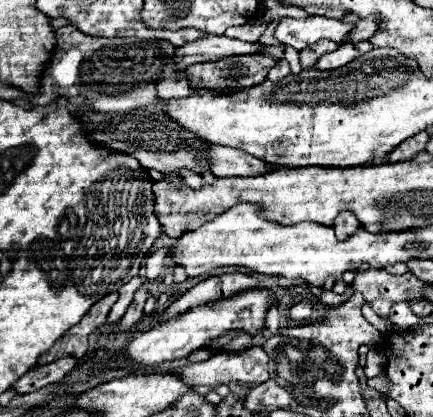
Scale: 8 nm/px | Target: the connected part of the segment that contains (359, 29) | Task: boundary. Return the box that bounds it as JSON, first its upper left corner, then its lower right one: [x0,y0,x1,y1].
[349,16,379,44]

